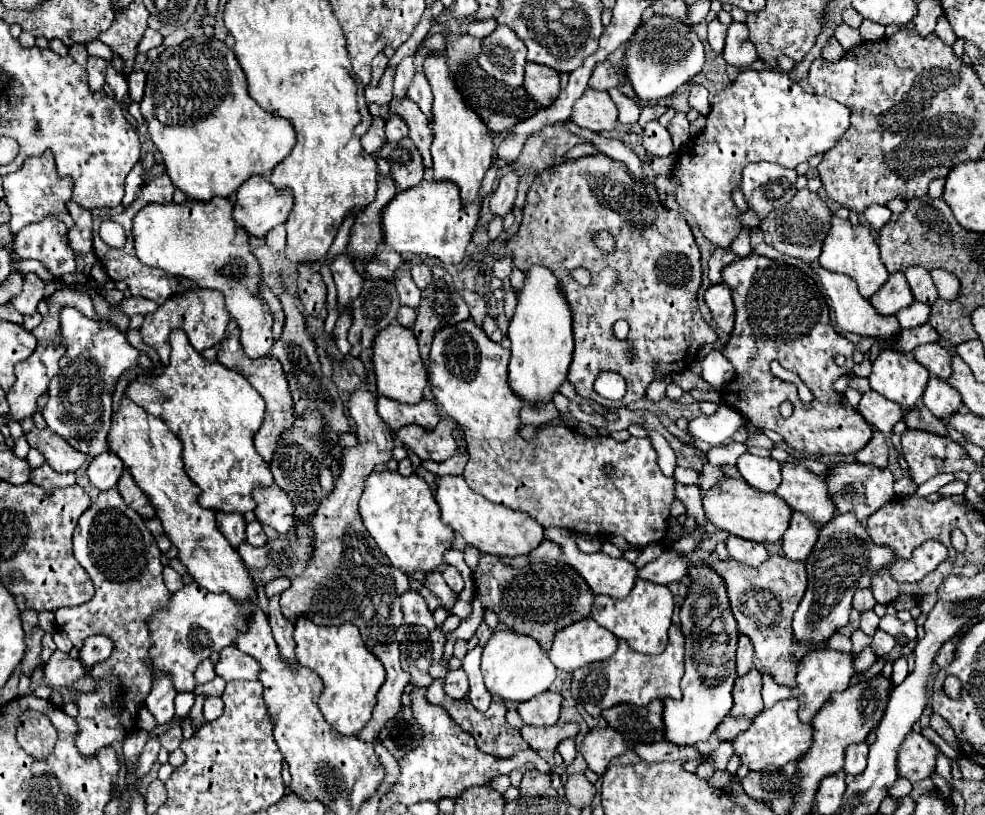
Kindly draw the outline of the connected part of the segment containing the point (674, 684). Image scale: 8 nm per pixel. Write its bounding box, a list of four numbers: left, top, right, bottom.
[572,626,684,718]

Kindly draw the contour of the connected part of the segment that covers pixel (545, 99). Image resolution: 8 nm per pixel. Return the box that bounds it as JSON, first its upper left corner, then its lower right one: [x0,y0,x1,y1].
[524,62,560,106]

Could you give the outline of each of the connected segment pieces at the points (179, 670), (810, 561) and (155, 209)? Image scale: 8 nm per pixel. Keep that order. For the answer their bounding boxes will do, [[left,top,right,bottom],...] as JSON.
[[148,565,250,692],[794,514,948,644],[134,198,274,358]]

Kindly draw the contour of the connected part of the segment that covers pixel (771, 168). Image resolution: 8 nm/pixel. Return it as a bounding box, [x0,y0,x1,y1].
[742,164,796,218]

